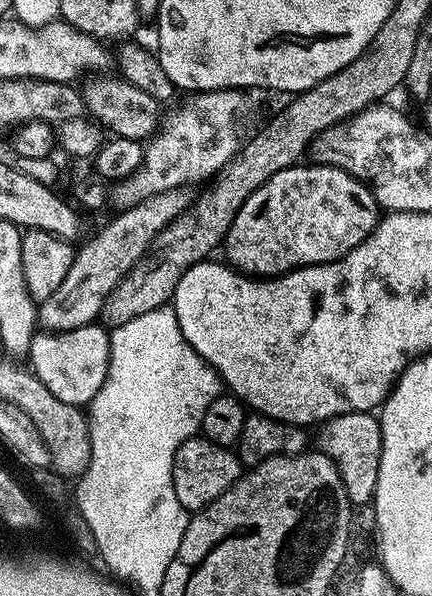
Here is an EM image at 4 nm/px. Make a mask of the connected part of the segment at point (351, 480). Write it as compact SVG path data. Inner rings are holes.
M373 412L339 413L337 417L329 417L321 422L317 429L317 448L330 457L338 469L340 479L350 497L351 506L369 506L378 482L382 458L382 426L379 418Z

